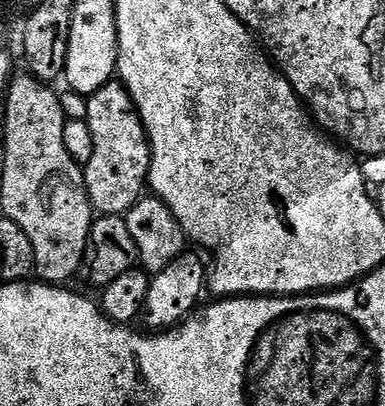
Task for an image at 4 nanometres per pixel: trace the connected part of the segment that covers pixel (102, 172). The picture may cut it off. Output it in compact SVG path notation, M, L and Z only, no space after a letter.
M110 81L95 94L88 96L87 117L85 124L91 129L93 148L89 151L89 159L83 164L85 172L85 188L94 212L101 215L124 216L142 198L149 178L149 139L145 135L145 127L137 113L137 107L131 101L125 86L119 81Z

